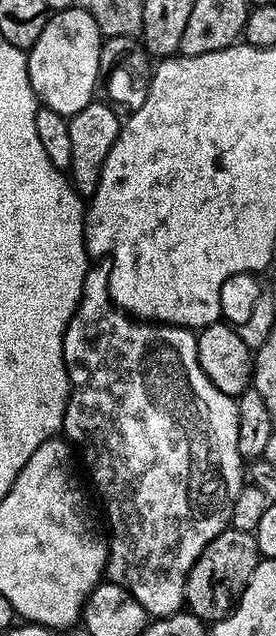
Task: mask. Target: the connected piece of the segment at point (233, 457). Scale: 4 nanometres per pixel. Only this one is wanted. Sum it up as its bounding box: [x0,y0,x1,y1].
[63,262,243,617]

